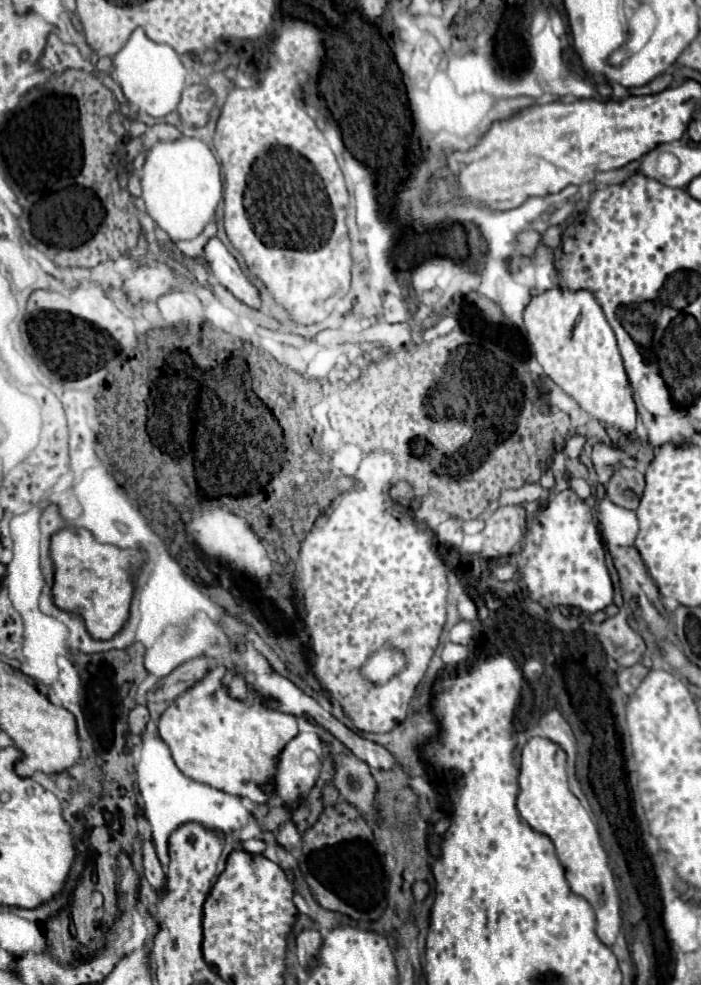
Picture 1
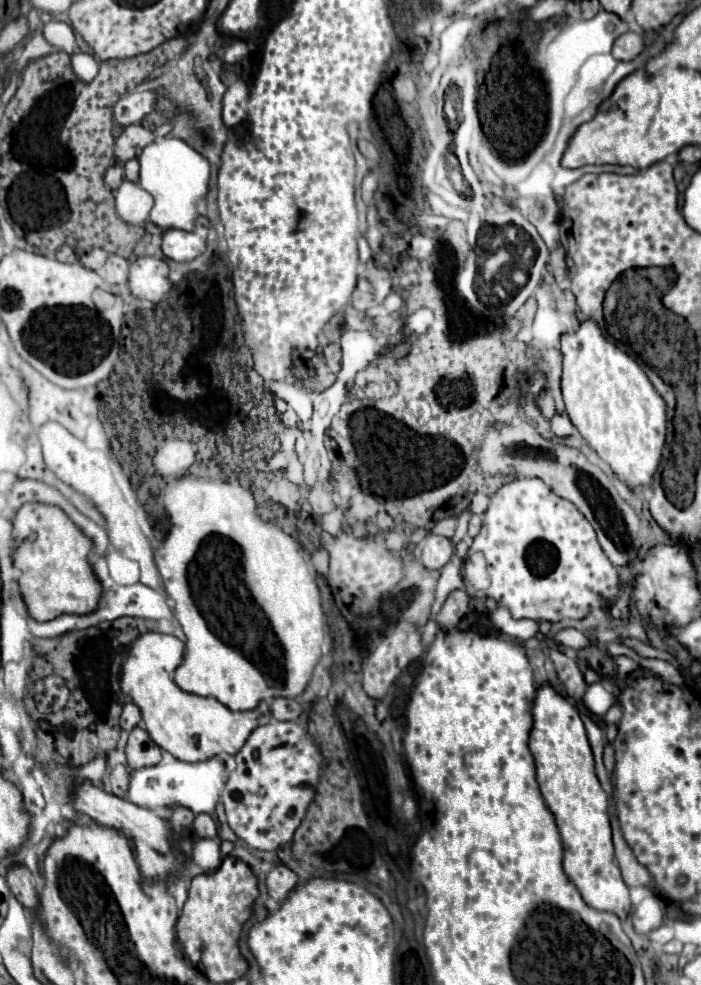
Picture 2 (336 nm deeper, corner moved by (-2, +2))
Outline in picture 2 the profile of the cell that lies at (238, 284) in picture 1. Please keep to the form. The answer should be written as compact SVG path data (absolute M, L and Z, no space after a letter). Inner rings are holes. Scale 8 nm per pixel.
M199 218L191 232L185 232L179 228L163 230L163 234L161 234L163 254L177 262L193 260L199 254L203 254L205 244L207 244L207 226L203 226L203 224L205 224L203 218Z

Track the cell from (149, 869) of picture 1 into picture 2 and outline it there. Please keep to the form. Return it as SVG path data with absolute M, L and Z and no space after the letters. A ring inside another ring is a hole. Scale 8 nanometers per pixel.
M115 766L109 774L109 782L111 782L111 792L115 796L125 796L127 792L127 784L129 784L129 772L125 766Z

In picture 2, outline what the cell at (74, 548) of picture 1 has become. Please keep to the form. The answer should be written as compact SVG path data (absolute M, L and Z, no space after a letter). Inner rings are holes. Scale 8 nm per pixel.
M23 504L13 518L11 560L21 570L19 588L31 618L39 622L61 614L87 614L99 604L101 584L87 564L91 540L57 506Z

